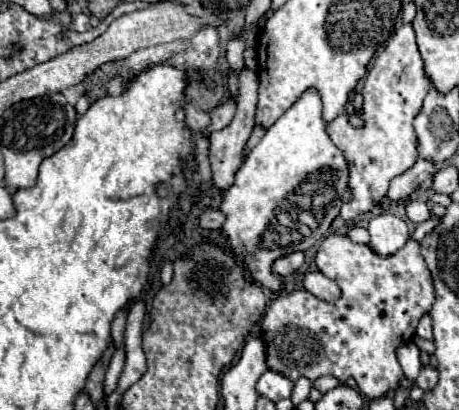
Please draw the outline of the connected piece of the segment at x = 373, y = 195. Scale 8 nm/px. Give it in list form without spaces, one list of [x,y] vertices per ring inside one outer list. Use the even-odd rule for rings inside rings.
[[[403,23],[375,53],[375,63],[369,67],[363,85],[363,107],[357,113],[365,125],[353,127],[348,116],[340,114],[327,125],[327,135],[343,151],[349,165],[351,201],[343,203],[341,217],[351,223],[359,215],[371,211],[387,195],[391,179],[405,173],[417,161],[417,147],[413,135],[413,119],[429,93],[429,79],[425,79],[421,55],[415,45],[411,23]]]

